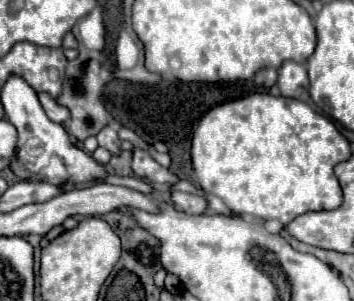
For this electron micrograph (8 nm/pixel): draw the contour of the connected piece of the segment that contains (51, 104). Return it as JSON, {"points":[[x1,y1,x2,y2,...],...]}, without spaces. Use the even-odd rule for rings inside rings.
{"points":[[41,92,39,94,39,100,41,100,41,106,45,108,47,116,53,120,53,122,59,122,63,124,67,118,69,118,69,110,61,104,57,104,57,100,53,96,49,96,47,92]]}

